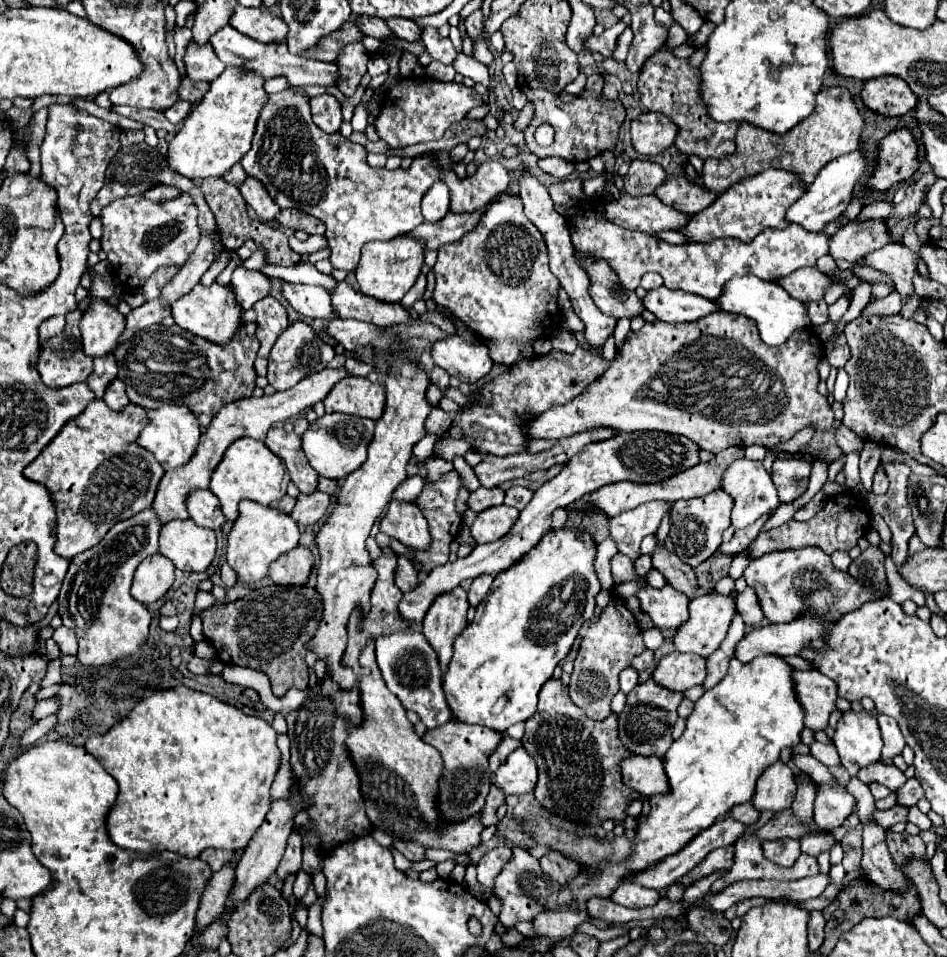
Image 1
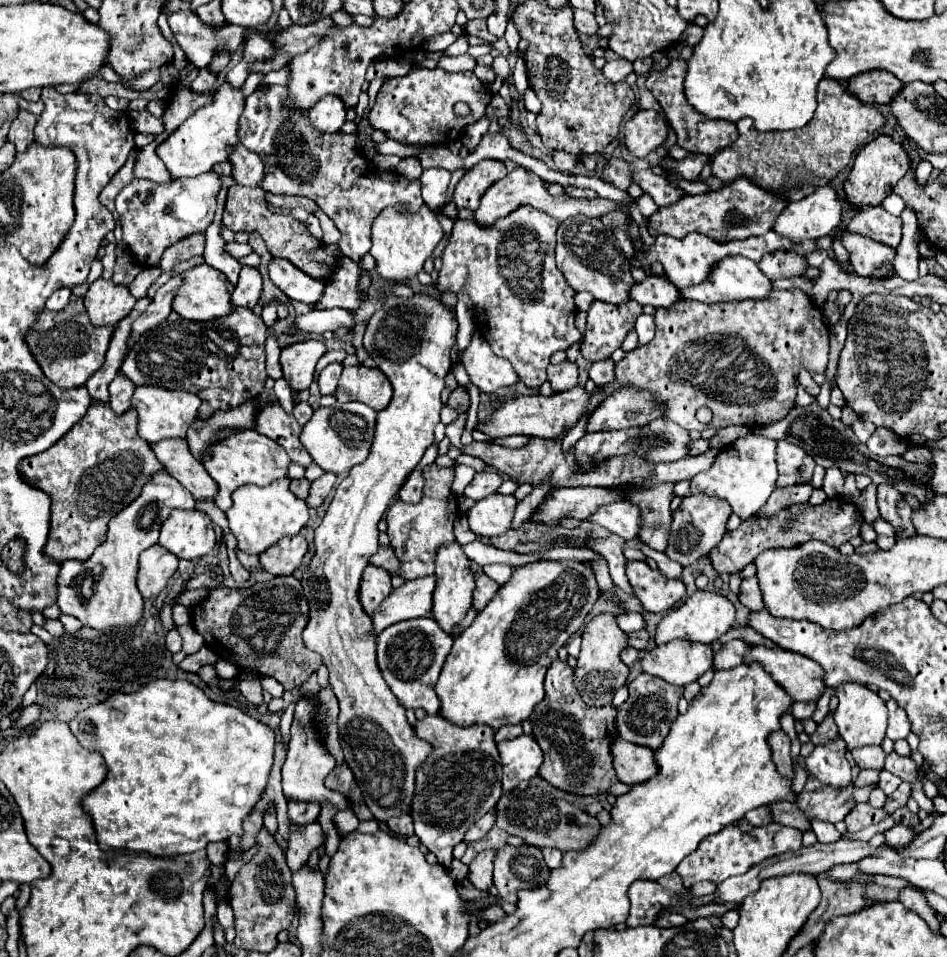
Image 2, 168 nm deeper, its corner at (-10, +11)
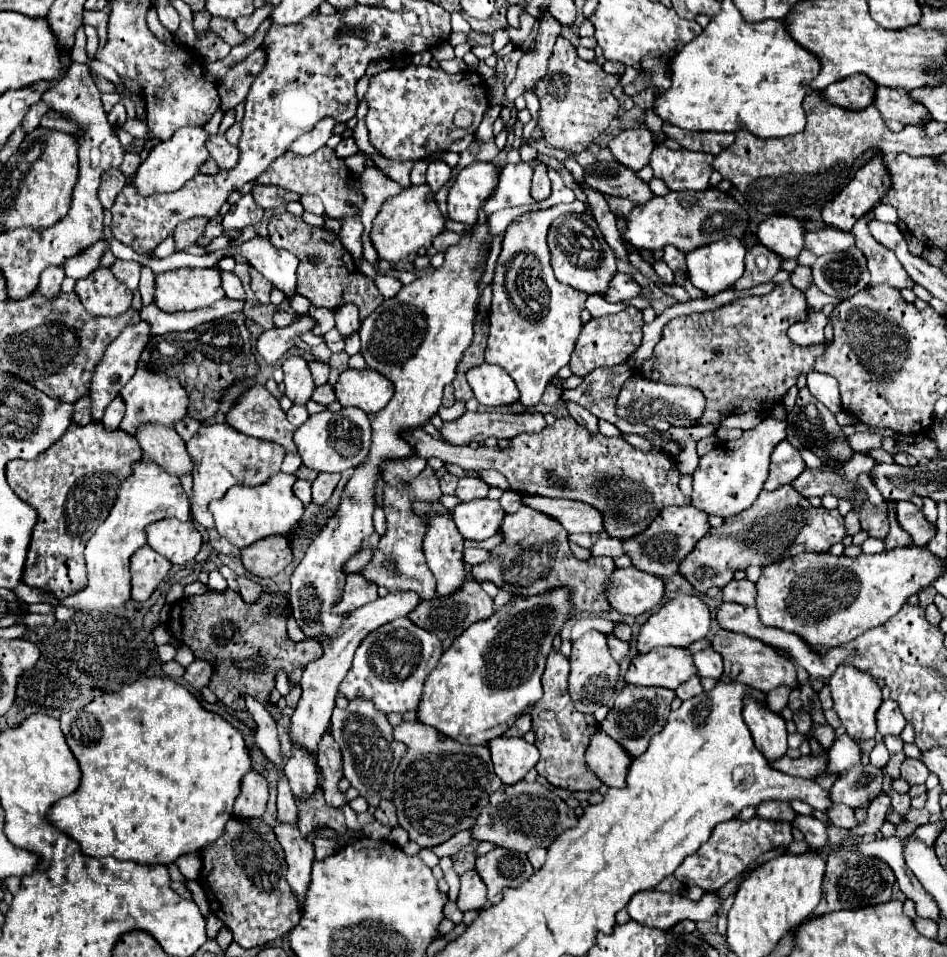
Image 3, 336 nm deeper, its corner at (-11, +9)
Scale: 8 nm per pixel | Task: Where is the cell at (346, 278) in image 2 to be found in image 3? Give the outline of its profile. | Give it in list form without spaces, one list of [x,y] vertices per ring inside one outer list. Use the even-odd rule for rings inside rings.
[[[301,295],[289,297],[289,303],[291,303],[291,309],[293,309],[295,313],[299,313],[299,315],[305,315],[305,313],[309,311],[309,307],[311,307],[311,303],[309,303],[305,297],[301,297]]]

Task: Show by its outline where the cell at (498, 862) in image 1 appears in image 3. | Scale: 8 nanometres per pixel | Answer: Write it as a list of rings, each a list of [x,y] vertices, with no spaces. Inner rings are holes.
[[[469,869],[465,875],[461,875],[461,889],[457,897],[457,907],[461,911],[479,911],[487,903],[487,887],[475,873],[475,869]]]

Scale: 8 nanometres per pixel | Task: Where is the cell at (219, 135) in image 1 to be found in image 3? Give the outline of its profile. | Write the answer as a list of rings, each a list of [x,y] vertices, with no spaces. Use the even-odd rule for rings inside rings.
[[[183,127],[171,139],[155,145],[147,159],[141,163],[141,167],[135,171],[135,177],[131,181],[135,191],[141,191],[141,195],[155,195],[181,189],[189,179],[193,179],[199,173],[199,167],[209,157],[205,149],[207,139],[209,135],[203,131],[203,127]]]

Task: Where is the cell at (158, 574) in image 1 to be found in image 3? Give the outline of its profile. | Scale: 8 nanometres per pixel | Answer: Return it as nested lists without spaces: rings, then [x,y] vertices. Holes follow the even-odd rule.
[[[149,545],[141,547],[131,557],[131,599],[133,601],[147,601],[157,585],[165,579],[171,563],[155,553]]]

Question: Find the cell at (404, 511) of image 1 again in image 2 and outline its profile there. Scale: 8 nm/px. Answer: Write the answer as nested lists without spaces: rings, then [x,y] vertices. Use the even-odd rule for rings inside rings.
[[[414,469],[414,473],[410,473],[410,477],[406,479],[404,487],[400,489],[398,497],[404,501],[404,503],[418,503],[422,499],[422,489],[424,489],[424,477],[422,477],[422,471],[420,469]]]

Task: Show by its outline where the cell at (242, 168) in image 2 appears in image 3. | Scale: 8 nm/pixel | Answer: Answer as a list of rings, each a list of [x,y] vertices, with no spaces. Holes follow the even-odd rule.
[[[221,133],[211,135],[211,139],[207,139],[207,151],[209,151],[211,159],[219,165],[219,169],[231,169],[231,167],[235,167],[237,159],[239,159],[237,147],[227,143],[225,135],[221,135]]]

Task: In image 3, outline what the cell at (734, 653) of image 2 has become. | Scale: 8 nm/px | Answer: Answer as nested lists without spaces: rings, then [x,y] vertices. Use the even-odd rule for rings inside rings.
[[[711,647],[695,653],[693,655],[693,661],[695,661],[695,669],[697,669],[697,675],[699,677],[719,679],[723,675],[723,659]]]

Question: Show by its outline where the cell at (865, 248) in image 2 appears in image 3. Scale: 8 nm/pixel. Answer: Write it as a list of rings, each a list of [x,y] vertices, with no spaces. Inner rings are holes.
[[[829,227],[819,229],[819,231],[807,231],[807,235],[803,235],[803,241],[807,243],[805,249],[815,253],[817,257],[823,253],[845,251],[849,247],[855,247],[855,239],[851,233],[843,233],[843,231],[829,229]]]

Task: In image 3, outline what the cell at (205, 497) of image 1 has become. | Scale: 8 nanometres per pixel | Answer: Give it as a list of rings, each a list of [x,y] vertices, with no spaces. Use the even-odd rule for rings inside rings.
[[[139,427],[135,433],[141,449],[165,471],[181,477],[191,473],[191,457],[185,441],[171,427]]]

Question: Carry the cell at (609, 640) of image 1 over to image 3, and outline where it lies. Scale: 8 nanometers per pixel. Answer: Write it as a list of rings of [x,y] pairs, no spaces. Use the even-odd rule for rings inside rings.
[[[587,631],[577,641],[571,641],[569,655],[571,671],[569,671],[569,695],[581,713],[593,713],[601,705],[607,705],[615,697],[615,683],[619,675],[619,663],[611,657],[607,647],[605,633]]]

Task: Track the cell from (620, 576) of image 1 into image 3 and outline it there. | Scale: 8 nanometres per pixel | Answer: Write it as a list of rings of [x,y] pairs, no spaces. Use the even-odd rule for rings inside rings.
[[[625,567],[611,573],[605,591],[611,609],[623,615],[641,615],[659,605],[665,587],[659,577]]]

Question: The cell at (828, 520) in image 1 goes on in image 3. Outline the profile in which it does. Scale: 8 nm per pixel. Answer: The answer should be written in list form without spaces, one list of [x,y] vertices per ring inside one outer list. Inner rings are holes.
[[[783,485],[775,491],[761,491],[759,499],[739,515],[725,519],[725,525],[711,529],[683,559],[679,571],[697,593],[705,595],[709,587],[725,587],[733,573],[747,569],[751,565],[771,565],[799,553],[827,553],[831,545],[845,537],[843,517],[837,509],[829,511],[825,507],[813,507],[803,495],[799,495],[791,485]]]

